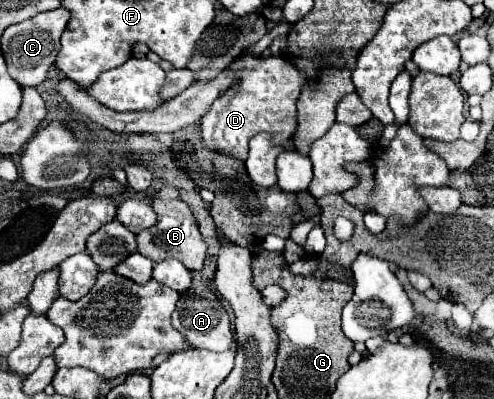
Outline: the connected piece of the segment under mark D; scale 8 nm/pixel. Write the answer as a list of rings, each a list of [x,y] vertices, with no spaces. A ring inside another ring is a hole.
[[[254,53],[242,55],[242,59],[238,57],[230,65],[230,69],[234,69],[236,79],[240,79],[240,81],[234,83],[224,93],[220,93],[220,97],[210,107],[210,111],[200,119],[202,139],[204,139],[206,147],[210,147],[214,151],[220,151],[224,155],[232,155],[236,159],[246,161],[248,159],[248,141],[258,133],[270,133],[272,139],[274,139],[274,145],[288,143],[292,139],[294,131],[296,131],[296,125],[298,125],[298,121],[296,121],[296,101],[300,97],[300,87],[304,83],[298,69],[292,63],[288,63],[286,59],[282,59],[282,57],[272,55],[272,57],[262,59],[260,55],[254,55]]]

